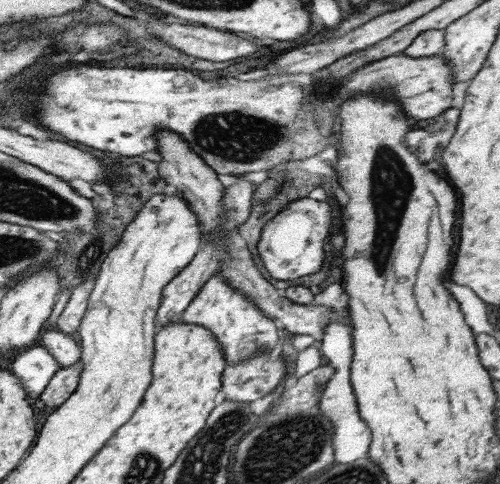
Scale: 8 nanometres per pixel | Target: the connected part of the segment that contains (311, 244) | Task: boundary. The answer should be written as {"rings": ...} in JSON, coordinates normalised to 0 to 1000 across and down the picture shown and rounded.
{"rings":[[[604,407],[588,415],[578,415],[578,419],[560,440],[556,440],[544,455],[536,457],[532,465],[528,465],[522,483],[522,496],[514,506],[518,533],[526,539],[532,560],[536,560],[540,570],[550,579],[574,579],[586,585],[592,585],[596,579],[604,579],[604,570],[612,570],[612,566],[632,566],[632,562],[644,554],[644,533],[648,533],[648,504],[652,504],[652,496],[656,496],[656,488],[660,488],[660,475],[664,475],[664,467],[674,467],[674,463],[664,463],[664,434],[660,434],[660,426],[656,426],[656,421],[648,421],[648,415],[636,417],[636,413],[624,413],[624,409],[618,407]]]}

